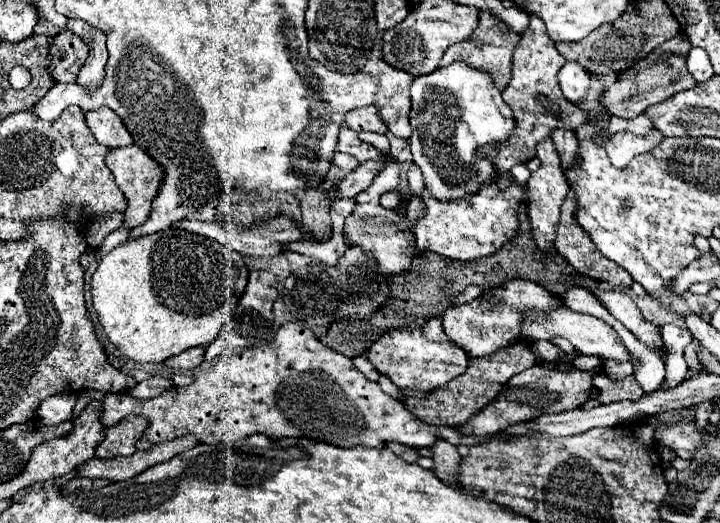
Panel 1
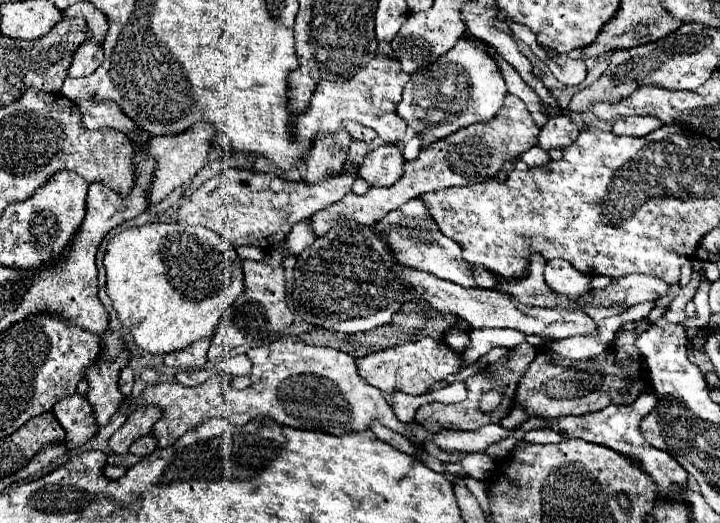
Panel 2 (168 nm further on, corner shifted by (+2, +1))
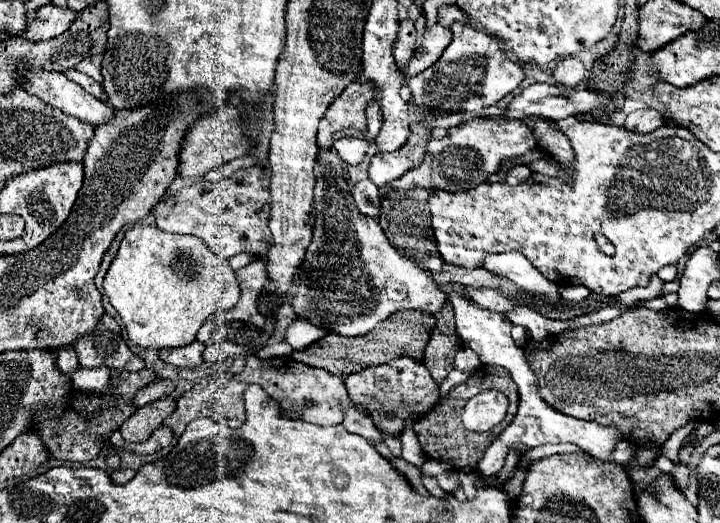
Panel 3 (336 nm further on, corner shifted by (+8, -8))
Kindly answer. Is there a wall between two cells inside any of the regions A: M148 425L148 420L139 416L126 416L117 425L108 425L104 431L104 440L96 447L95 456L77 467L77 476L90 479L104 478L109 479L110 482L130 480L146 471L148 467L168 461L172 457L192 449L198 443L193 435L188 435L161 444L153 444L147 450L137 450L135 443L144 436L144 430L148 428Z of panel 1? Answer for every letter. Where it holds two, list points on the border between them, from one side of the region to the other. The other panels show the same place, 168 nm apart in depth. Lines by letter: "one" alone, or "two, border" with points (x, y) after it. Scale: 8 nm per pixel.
A: two, border (136, 449), (131, 454), (114, 456), (112, 458), (94, 456)

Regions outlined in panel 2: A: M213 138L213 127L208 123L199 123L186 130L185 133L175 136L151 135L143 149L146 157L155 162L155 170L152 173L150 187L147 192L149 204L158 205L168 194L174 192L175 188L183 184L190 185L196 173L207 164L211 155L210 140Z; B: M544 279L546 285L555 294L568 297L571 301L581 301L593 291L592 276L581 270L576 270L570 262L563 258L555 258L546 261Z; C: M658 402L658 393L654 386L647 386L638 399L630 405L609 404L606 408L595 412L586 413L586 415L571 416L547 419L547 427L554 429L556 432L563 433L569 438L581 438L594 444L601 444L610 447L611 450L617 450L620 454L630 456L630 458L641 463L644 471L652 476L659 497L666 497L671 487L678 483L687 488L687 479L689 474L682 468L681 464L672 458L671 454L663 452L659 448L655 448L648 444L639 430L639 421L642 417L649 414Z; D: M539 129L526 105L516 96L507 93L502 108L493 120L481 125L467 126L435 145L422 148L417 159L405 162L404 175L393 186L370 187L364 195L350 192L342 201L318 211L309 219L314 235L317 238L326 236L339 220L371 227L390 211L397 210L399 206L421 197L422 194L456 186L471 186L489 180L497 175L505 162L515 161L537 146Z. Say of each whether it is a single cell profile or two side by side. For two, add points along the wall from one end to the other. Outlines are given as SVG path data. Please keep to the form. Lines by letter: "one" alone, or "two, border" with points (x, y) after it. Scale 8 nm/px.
A: one
B: one
C: one
D: one

